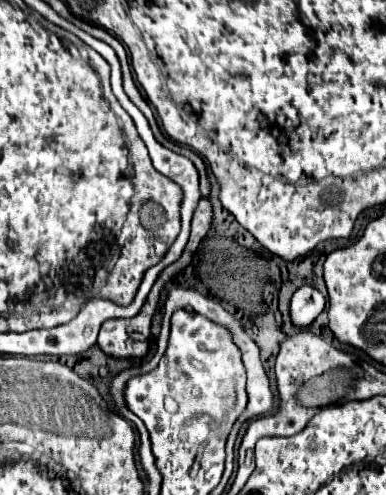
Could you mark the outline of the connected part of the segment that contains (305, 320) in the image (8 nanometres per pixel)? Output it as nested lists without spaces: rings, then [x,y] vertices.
[[[311,285],[299,287],[291,297],[291,319],[297,327],[307,327],[325,309],[325,297]]]

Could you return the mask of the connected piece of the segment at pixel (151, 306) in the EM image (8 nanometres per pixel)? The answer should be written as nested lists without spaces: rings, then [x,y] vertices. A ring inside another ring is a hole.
[[[151,289],[141,313],[129,319],[109,319],[101,325],[99,347],[111,357],[143,357],[147,353],[151,317],[155,313],[161,289]]]

